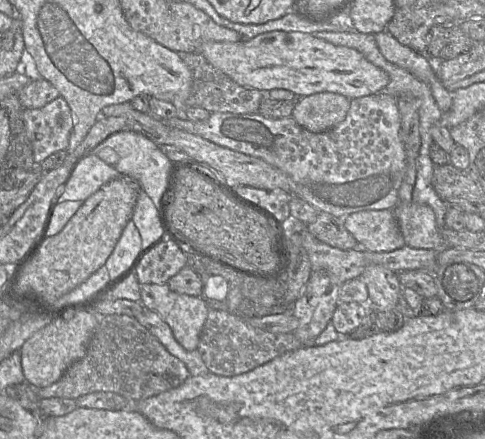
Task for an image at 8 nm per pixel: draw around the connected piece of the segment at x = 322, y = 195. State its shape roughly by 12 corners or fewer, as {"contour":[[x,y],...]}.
{"contour":[[397,98],[351,99],[334,128],[213,112],[171,128],[258,157],[338,218],[393,210]]}

